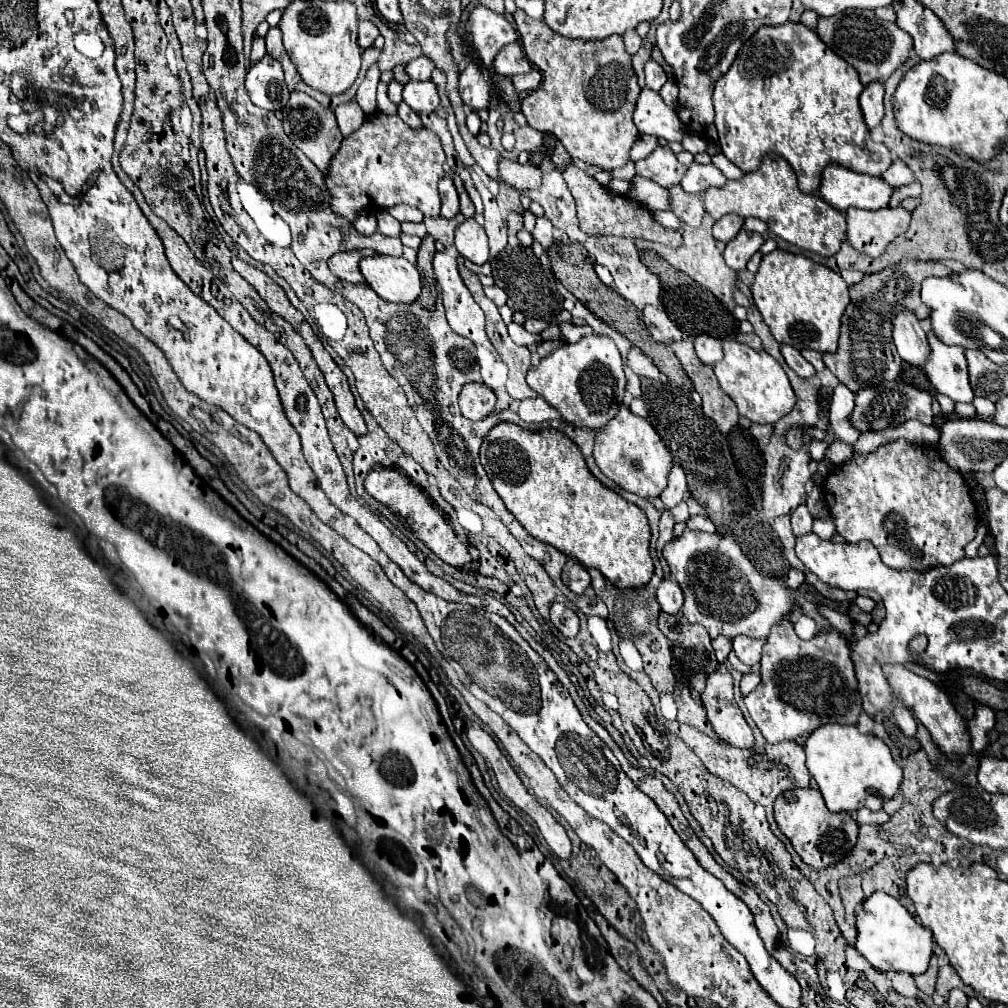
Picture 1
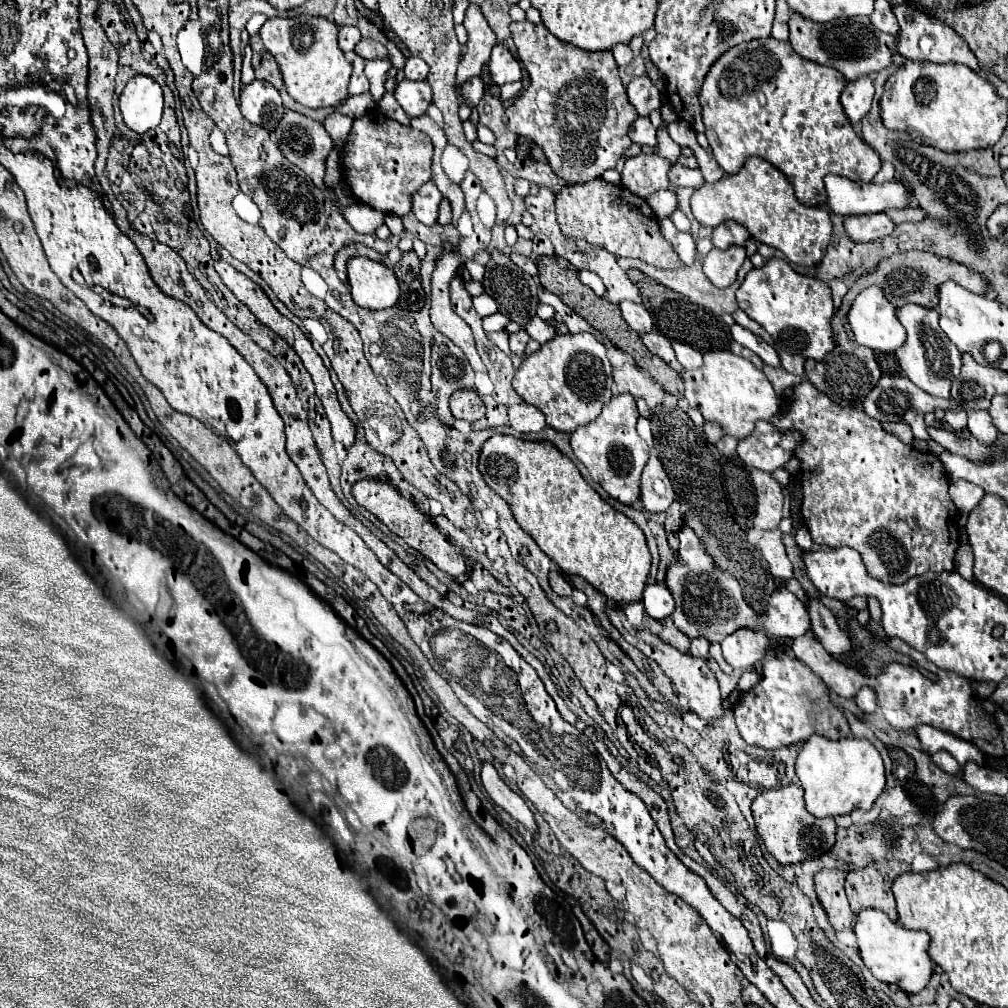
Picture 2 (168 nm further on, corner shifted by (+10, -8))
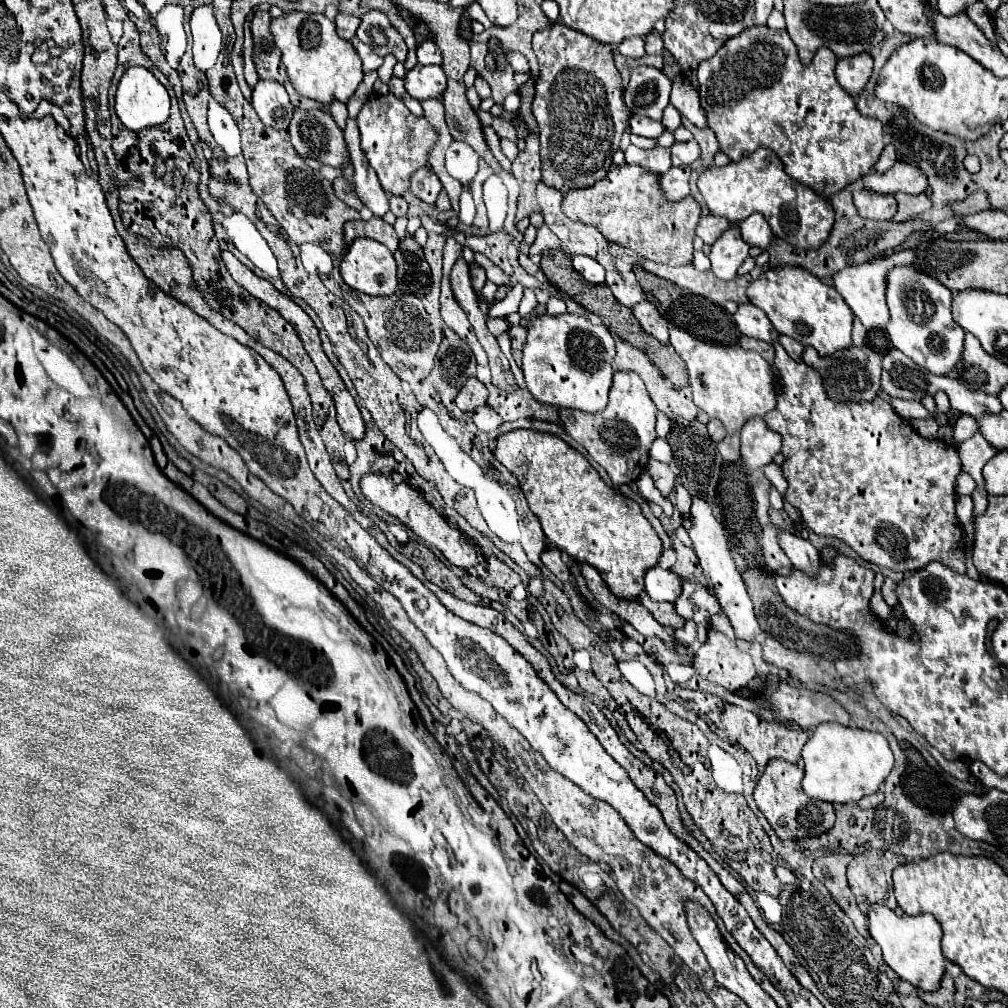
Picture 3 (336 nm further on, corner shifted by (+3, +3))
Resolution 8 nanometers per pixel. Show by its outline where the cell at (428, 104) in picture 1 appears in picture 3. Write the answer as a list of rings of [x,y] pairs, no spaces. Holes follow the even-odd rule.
[[[414,65],[404,77],[406,89],[418,101],[440,97],[446,89],[446,75],[440,65]]]

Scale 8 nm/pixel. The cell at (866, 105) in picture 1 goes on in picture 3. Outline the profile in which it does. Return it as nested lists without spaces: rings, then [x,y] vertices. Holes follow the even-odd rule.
[[[868,53],[848,57],[848,59],[838,59],[838,65],[836,65],[838,83],[854,99],[856,95],[860,95],[860,91],[864,91],[866,83],[870,81],[870,75],[872,75],[872,57]]]

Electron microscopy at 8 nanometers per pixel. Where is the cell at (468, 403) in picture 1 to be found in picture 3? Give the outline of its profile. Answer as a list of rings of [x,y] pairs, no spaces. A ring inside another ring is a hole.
[[[470,377],[456,395],[456,405],[462,411],[474,411],[476,407],[486,405],[486,399],[488,399],[488,389],[476,377]]]

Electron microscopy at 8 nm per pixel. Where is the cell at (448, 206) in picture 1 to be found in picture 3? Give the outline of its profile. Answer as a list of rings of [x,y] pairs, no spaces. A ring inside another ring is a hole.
[[[422,167],[422,169],[418,169],[418,171],[412,175],[412,187],[410,187],[410,191],[412,191],[418,199],[422,199],[424,203],[434,205],[438,193],[442,191],[442,183],[440,183],[440,179],[436,177],[436,173],[434,173],[432,169]]]

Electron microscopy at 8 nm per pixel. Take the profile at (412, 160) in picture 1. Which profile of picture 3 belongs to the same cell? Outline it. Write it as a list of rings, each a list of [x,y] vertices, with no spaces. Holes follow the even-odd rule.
[[[392,93],[370,97],[360,109],[356,121],[360,129],[360,147],[370,167],[376,171],[382,189],[388,195],[402,197],[410,189],[410,177],[428,163],[430,151],[438,141],[436,129],[424,117],[414,117]],[[394,159],[398,159],[396,165]]]

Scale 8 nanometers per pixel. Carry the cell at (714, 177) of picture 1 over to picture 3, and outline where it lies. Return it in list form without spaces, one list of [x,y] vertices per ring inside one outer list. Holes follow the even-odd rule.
[[[692,139],[686,143],[674,143],[670,147],[672,151],[672,165],[680,167],[680,165],[692,165],[694,161],[700,159],[700,145]]]

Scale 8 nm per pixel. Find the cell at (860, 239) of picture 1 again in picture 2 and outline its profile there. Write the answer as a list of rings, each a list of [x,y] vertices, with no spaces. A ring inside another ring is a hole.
[[[883,212],[879,214],[857,214],[857,216],[845,216],[845,230],[851,240],[855,242],[871,242],[883,236],[889,236],[893,232],[895,224],[891,218]]]

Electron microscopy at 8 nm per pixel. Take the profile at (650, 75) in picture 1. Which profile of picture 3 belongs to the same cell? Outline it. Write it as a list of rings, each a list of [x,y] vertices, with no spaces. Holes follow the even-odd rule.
[[[636,67],[624,93],[624,101],[634,115],[646,115],[660,121],[664,107],[670,103],[672,81],[654,67]]]

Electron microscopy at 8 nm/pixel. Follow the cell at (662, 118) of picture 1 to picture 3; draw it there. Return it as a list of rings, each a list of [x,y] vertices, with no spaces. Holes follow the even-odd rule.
[[[632,115],[630,119],[630,131],[636,135],[644,135],[644,137],[654,137],[658,139],[664,131],[664,125],[660,121],[648,119],[648,117],[640,117],[640,115]]]

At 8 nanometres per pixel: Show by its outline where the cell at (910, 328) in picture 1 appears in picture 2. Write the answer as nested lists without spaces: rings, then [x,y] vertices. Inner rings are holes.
[[[869,286],[861,290],[853,304],[849,306],[849,324],[855,334],[855,342],[861,346],[867,346],[875,352],[893,352],[897,346],[903,346],[905,342],[905,328],[897,322],[897,316],[893,314],[893,306],[885,300],[883,290],[879,286]]]

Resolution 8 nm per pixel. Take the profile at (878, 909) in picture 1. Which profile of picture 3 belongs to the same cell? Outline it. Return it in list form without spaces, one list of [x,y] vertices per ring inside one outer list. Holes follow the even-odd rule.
[[[872,905],[868,909],[868,929],[872,939],[882,947],[886,965],[890,965],[890,969],[896,971],[900,979],[910,981],[918,989],[936,991],[944,973],[944,955],[940,947],[942,929],[932,915],[922,913],[916,917],[900,917],[886,905]]]

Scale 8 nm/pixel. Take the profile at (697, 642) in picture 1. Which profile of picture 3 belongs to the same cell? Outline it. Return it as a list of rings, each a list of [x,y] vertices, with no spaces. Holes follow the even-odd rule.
[[[642,597],[642,603],[648,607],[648,611],[652,611],[652,615],[654,615],[664,627],[672,627],[674,631],[680,629],[680,627],[684,627],[686,621],[680,619],[680,615],[676,613],[674,605],[670,605],[670,603],[654,603],[654,601],[650,601],[648,597]]]

